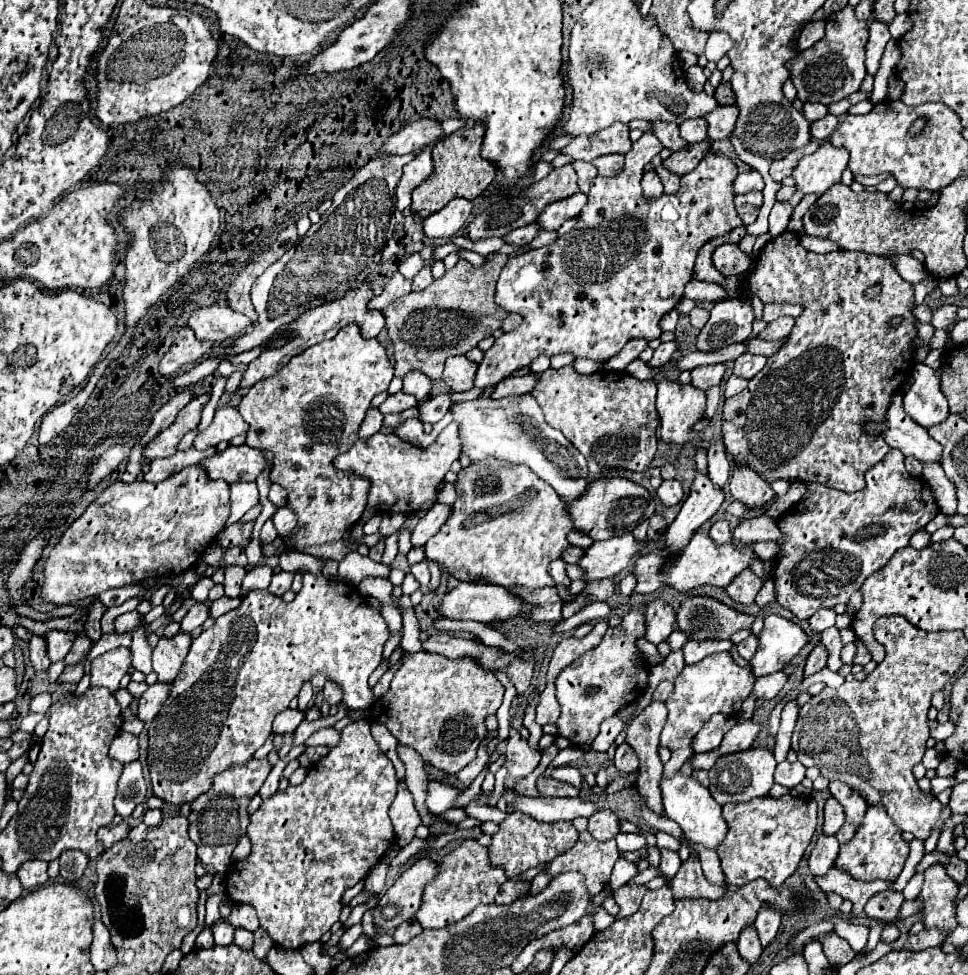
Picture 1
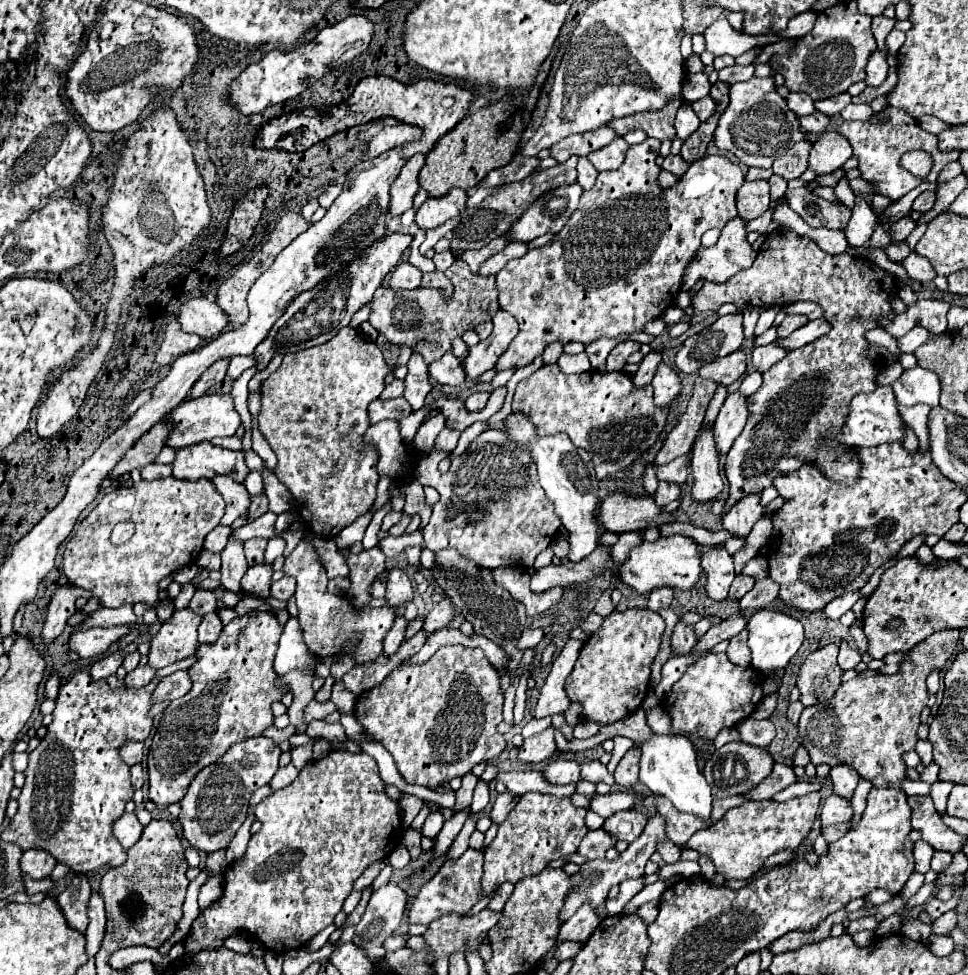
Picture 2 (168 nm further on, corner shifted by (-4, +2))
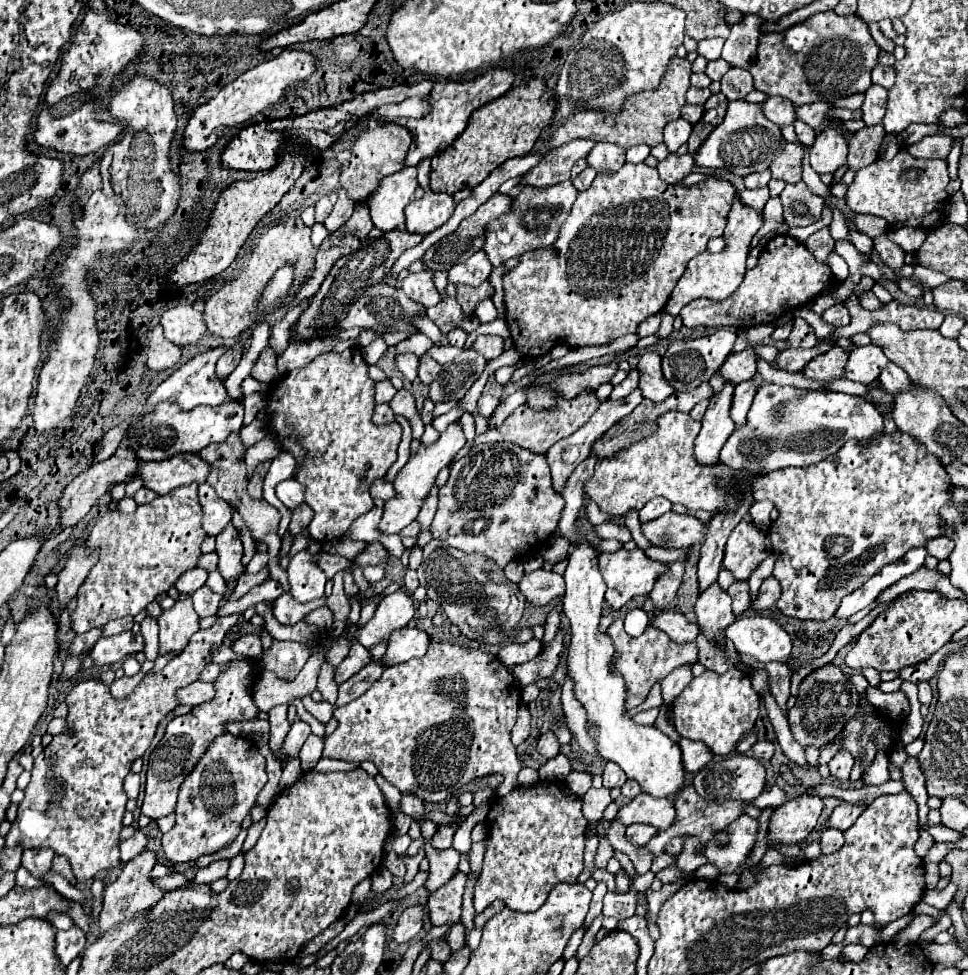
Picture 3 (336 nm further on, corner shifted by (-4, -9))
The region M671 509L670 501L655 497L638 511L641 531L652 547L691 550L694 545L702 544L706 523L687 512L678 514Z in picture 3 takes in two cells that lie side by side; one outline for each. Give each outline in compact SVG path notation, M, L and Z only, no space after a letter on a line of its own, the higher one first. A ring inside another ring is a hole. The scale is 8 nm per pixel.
M655 497L650 499L641 510L638 511L638 518L640 524L648 523L658 519L664 513L668 513L672 509L672 503L663 497Z
M669 510L658 519L641 524L641 531L652 547L691 550L704 541L706 523L687 512L678 514Z

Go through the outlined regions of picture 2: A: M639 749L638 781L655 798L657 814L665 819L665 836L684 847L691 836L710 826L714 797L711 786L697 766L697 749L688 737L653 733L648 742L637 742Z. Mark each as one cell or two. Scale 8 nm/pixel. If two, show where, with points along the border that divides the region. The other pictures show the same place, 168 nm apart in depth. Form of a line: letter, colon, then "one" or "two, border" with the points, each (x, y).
A: two, border (651, 793), (659, 793), (676, 809), (697, 815), (707, 825)

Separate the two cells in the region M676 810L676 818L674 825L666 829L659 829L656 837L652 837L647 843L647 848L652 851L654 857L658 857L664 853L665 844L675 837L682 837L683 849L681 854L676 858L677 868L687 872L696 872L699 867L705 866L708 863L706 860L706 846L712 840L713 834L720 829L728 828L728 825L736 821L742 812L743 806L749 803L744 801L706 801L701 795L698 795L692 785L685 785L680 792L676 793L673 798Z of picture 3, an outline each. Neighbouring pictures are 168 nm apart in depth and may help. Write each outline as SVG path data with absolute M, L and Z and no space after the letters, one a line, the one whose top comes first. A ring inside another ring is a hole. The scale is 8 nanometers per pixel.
M685 785L680 792L676 793L673 798L676 810L676 818L674 825L666 829L659 829L656 837L652 837L647 843L647 848L652 851L654 857L658 857L664 853L665 844L675 837L682 837L684 834L700 837L701 841L710 842L713 834L720 829L728 828L728 825L736 821L742 812L743 806L749 803L744 801L706 801L701 795L698 795L692 785Z
M684 834L683 849L681 854L676 858L677 868L687 872L696 872L699 867L708 863L706 860L706 846L708 842L701 841L700 837Z

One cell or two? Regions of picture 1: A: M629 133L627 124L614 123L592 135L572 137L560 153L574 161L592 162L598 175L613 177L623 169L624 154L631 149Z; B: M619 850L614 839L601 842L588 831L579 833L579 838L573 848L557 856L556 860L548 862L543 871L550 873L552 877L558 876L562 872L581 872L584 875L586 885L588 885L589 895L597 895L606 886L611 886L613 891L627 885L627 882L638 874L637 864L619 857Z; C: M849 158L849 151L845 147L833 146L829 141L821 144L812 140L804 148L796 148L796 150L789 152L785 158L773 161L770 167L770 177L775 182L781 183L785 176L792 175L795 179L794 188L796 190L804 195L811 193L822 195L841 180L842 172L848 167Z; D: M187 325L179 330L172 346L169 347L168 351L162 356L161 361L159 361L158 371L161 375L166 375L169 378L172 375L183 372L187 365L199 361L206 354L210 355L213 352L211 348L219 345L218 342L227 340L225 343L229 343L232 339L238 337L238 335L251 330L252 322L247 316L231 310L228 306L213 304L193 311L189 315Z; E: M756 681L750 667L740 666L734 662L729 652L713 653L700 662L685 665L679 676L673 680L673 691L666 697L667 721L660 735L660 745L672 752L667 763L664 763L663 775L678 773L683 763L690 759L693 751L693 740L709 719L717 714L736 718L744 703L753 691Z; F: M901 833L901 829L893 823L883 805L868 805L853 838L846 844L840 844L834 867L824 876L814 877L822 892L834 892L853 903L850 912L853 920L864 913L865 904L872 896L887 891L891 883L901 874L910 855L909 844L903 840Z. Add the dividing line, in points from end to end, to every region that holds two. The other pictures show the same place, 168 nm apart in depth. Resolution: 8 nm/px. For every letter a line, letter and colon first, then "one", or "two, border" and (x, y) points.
A: two, border (623, 155), (621, 153), (608, 153), (597, 156), (592, 161)
B: two, border (619, 857), (613, 864), (607, 882), (608, 885)
C: two, border (820, 143), (814, 151), (806, 154), (796, 164), (791, 172), (792, 174)
D: two, border (188, 326), (198, 339), (209, 340), (215, 345)
E: one
F: two, border (834, 867), (848, 873), (855, 879), (884, 879), (891, 882)

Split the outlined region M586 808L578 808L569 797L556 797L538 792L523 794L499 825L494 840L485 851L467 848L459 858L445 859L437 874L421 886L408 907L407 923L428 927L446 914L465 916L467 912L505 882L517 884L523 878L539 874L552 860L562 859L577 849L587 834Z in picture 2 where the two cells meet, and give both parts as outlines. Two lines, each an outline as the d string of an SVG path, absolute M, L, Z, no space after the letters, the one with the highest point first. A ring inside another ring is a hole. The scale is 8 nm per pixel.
M538 792L523 794L499 825L494 840L485 848L482 871L482 897L505 882L517 884L523 878L539 874L552 860L562 859L577 849L587 834L586 808L578 808L569 797L556 797Z
M467 848L459 858L445 859L437 874L421 886L417 896L408 907L407 923L428 927L431 922L442 918L446 914L465 916L482 898L482 871L484 852Z

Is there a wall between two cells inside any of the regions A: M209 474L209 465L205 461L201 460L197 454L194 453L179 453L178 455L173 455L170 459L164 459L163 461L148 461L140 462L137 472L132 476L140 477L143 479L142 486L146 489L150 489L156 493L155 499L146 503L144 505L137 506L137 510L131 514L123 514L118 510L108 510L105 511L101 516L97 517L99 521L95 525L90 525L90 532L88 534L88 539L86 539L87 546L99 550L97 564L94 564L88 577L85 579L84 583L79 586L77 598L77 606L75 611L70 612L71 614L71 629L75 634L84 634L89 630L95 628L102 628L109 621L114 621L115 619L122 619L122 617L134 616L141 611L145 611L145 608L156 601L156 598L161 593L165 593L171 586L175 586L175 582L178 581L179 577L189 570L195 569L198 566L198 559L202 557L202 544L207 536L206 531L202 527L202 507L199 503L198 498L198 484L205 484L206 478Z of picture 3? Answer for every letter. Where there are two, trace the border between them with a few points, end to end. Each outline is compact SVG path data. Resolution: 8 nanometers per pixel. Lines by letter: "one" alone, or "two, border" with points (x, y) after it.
A: two, border (197, 484), (181, 484), (165, 494), (156, 495)

